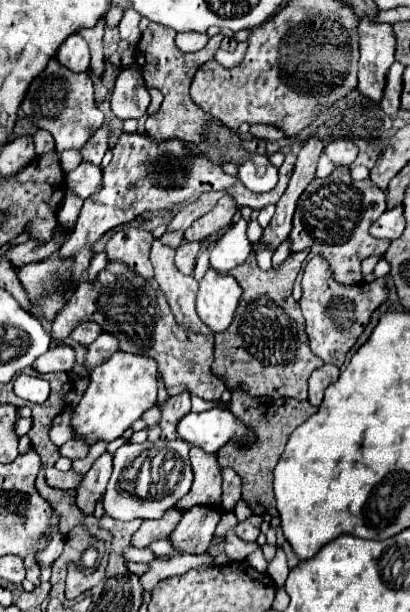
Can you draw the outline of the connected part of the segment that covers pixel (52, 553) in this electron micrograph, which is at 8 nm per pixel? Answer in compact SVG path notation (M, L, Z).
M56 533L48 546L41 553L36 555L36 562L41 569L41 583L49 581L52 563L61 555L65 544L64 539L65 537L62 534Z

